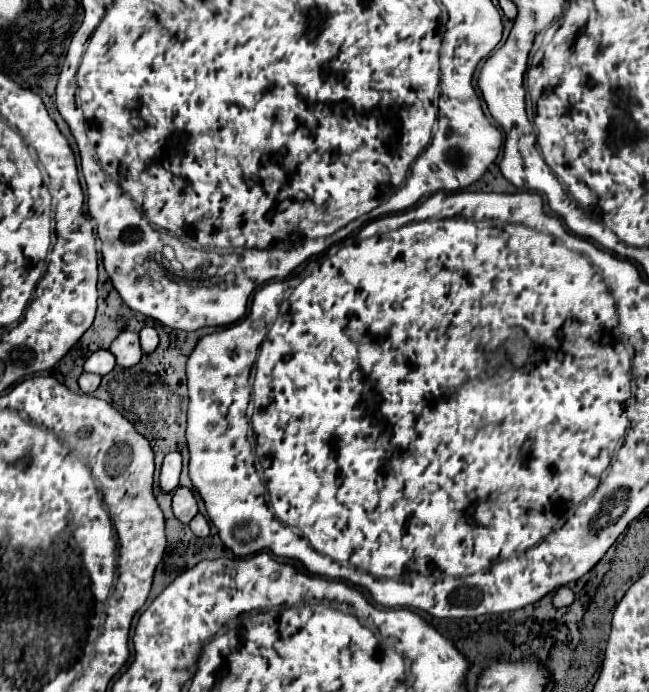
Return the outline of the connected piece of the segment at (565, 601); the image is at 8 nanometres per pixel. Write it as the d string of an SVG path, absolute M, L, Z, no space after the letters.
M563 586L563 588L559 588L557 592L555 592L555 596L553 596L553 604L557 606L557 608L561 608L561 606L569 606L571 602L573 602L573 592L567 588L567 586Z

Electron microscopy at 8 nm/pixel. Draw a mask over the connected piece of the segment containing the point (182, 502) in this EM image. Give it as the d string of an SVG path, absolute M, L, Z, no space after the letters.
M177 488L173 492L173 512L183 524L189 524L197 514L197 500L189 488Z

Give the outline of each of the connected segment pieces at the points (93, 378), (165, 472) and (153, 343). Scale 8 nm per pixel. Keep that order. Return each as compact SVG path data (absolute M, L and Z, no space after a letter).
M81 374L79 376L79 380L77 380L77 384L79 384L79 388L81 388L81 392L85 392L85 394L91 394L91 392L95 392L97 390L97 386L99 386L99 382L101 382L101 376L97 376L97 374Z
M171 452L165 456L161 472L159 472L159 488L163 492L173 492L179 486L179 474L181 474L181 454Z
M145 326L141 332L139 332L139 340L141 340L141 348L143 352L153 352L159 344L159 336L157 336L157 330L151 328L151 326Z

